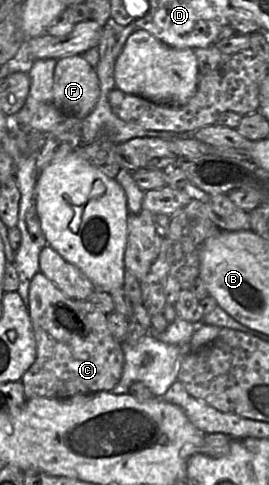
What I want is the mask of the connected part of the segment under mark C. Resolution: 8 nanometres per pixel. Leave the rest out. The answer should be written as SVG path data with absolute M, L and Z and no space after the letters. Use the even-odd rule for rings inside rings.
M41 271L30 283L28 310L37 356L21 379L26 399L70 398L113 390L122 377L124 354L110 332L106 313L89 300L67 297Z

